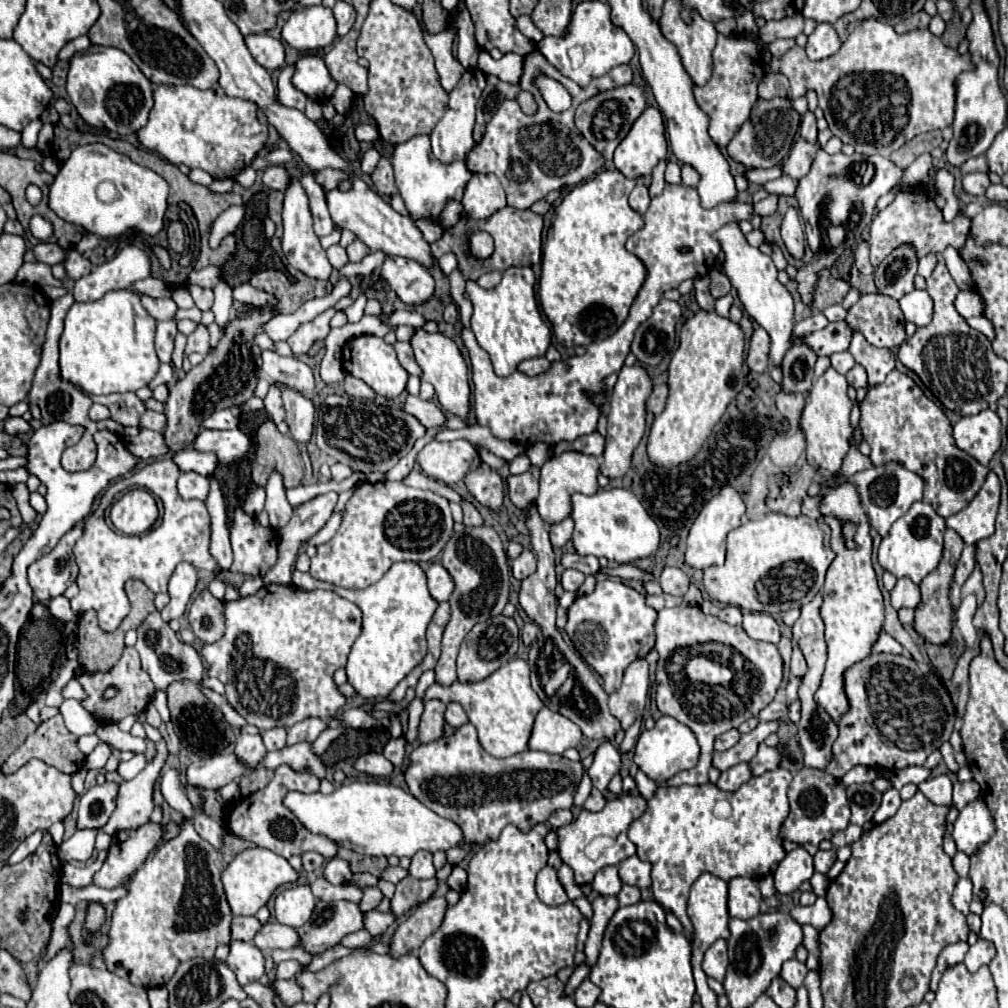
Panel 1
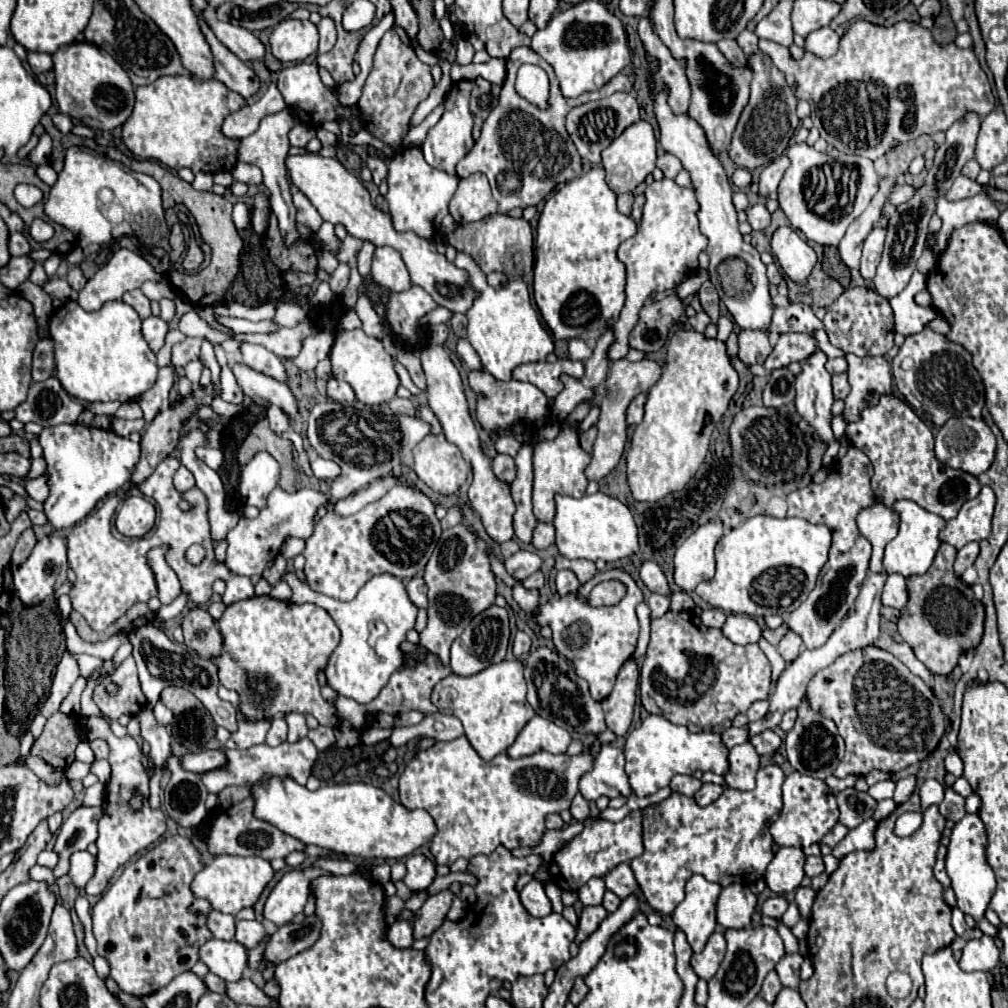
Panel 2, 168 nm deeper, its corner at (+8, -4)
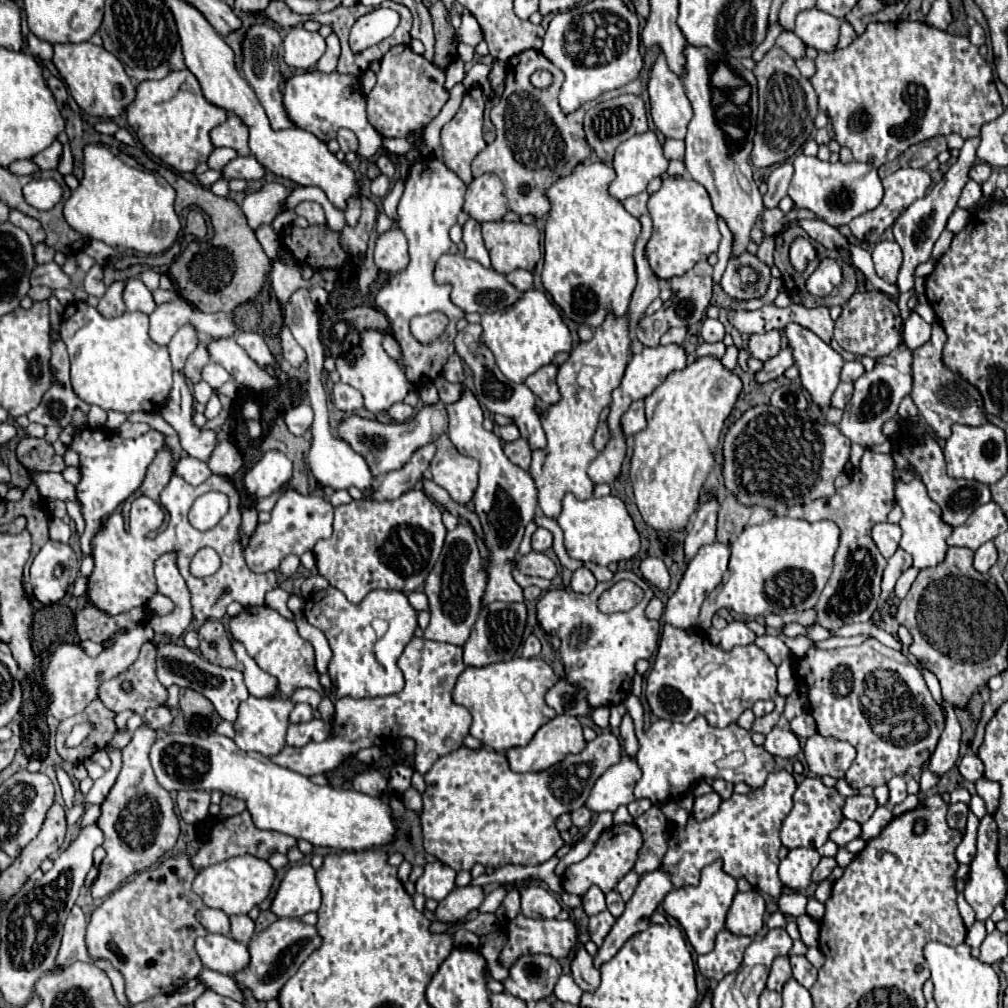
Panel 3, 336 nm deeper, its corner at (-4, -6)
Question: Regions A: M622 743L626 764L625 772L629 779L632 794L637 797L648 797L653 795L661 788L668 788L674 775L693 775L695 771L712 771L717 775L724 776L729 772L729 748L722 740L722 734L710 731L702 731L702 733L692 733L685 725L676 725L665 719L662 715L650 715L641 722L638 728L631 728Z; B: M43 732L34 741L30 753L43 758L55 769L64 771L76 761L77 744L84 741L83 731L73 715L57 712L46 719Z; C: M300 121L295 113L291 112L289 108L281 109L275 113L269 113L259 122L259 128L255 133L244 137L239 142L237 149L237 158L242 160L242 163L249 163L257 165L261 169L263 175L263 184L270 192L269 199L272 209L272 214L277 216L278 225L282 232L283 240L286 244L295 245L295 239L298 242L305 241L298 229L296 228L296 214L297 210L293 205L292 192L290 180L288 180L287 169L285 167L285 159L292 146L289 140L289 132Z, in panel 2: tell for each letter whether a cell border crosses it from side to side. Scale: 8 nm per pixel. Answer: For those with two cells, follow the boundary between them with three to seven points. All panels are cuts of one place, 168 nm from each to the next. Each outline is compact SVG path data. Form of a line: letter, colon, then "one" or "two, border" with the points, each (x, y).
A: one
B: one
C: one

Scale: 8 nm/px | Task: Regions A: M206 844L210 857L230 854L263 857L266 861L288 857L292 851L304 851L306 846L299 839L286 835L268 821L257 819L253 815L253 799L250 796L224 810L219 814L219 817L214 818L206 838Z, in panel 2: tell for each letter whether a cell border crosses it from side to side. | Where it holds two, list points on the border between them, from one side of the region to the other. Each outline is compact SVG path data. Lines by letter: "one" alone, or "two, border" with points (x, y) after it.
A: one

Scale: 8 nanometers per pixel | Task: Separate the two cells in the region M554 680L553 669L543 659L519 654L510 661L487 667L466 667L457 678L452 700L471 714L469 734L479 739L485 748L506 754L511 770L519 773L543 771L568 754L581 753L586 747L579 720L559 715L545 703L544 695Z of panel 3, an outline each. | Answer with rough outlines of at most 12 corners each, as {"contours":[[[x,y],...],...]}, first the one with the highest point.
{"contours":[[[543,659],[466,667],[452,700],[506,754],[558,715]],[[557,715],[506,752],[511,770],[537,772],[586,747],[579,720]]]}

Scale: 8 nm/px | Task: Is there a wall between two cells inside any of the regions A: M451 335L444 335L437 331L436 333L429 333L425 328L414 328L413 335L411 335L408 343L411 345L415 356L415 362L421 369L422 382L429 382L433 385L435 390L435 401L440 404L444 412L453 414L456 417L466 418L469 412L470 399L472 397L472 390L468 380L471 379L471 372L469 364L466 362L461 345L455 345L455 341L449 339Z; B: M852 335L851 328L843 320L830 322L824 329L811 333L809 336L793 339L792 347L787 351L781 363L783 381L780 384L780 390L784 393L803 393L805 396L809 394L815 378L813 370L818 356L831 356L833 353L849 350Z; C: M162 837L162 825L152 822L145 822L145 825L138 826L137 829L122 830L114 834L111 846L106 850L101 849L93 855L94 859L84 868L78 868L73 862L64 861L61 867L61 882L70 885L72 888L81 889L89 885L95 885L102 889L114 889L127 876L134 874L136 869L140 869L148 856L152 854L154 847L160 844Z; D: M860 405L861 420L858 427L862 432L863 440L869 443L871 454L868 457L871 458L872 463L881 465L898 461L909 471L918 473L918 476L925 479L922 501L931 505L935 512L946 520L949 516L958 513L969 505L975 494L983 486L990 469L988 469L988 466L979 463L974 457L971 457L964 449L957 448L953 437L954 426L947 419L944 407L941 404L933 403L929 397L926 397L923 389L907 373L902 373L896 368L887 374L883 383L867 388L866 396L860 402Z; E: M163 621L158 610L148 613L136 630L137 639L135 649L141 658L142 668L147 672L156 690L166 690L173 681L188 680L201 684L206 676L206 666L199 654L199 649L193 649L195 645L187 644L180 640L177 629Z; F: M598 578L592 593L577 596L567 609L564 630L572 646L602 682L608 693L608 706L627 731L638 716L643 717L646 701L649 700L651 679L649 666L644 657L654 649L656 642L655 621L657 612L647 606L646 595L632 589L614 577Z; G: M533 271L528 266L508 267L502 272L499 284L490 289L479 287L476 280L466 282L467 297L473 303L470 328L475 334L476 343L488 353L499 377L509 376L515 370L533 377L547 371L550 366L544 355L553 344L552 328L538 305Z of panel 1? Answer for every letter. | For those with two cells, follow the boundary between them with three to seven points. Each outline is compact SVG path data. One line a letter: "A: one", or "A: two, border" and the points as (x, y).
A: one
B: two, border (798, 339), (811, 347), (817, 356)
C: two, border (108, 849), (102, 865), (92, 875), (92, 884)
D: one
E: one
F: two, border (643, 659), (638, 657), (634, 660), (624, 670), (620, 685), (608, 694)
G: two, border (543, 356), (525, 358), (517, 366), (518, 369)

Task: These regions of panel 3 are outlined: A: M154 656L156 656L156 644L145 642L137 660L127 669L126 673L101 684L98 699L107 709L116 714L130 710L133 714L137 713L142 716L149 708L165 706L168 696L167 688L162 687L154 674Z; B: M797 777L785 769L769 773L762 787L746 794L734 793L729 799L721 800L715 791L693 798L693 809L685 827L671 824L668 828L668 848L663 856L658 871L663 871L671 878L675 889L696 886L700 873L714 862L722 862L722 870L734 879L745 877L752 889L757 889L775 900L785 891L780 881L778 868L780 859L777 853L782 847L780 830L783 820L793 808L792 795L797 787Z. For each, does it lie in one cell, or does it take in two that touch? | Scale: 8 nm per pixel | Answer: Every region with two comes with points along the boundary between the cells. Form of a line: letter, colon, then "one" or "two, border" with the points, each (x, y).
A: one
B: two, border (722, 801), (716, 811), (706, 818), (698, 819), (690, 814)

